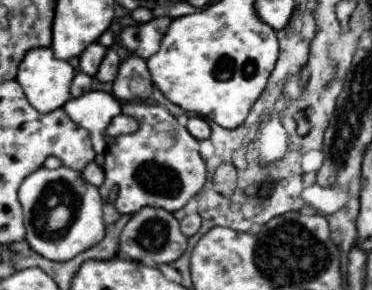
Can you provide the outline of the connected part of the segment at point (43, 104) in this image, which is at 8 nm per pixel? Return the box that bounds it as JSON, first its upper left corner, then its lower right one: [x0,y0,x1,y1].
[16,48,76,112]

